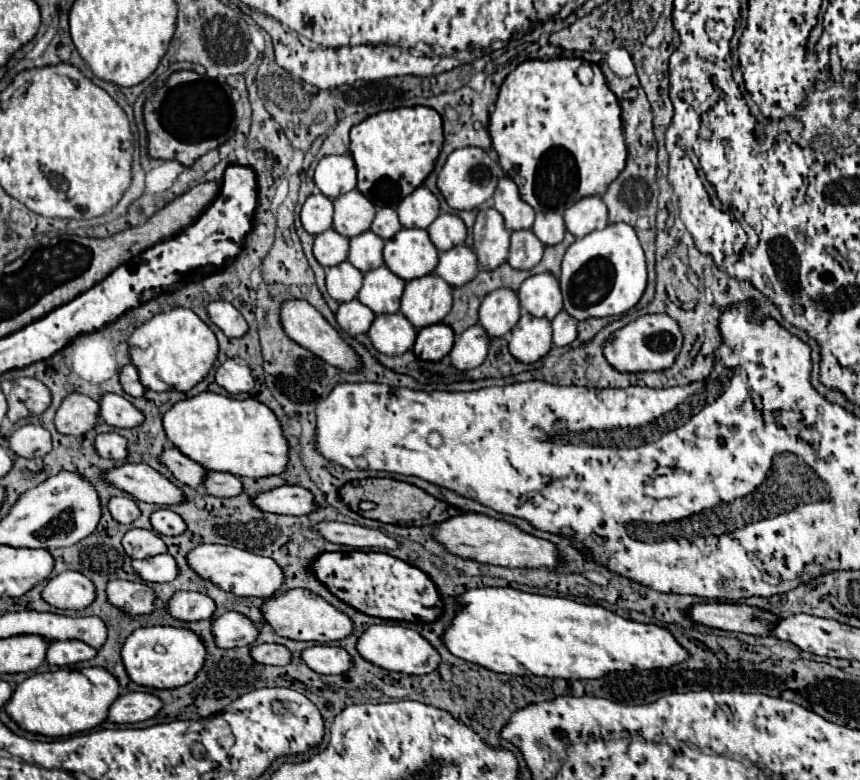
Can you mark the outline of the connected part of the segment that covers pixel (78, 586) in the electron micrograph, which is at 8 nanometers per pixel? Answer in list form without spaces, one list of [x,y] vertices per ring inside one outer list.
[[[65,571],[47,581],[41,597],[51,607],[79,611],[91,605],[95,597],[95,587],[85,575],[77,571]]]

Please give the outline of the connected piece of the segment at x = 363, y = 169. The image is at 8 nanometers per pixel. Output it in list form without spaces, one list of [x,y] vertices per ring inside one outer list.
[[[401,107],[367,117],[351,129],[351,157],[357,167],[357,189],[377,207],[397,207],[431,173],[441,151],[441,117],[429,107]]]

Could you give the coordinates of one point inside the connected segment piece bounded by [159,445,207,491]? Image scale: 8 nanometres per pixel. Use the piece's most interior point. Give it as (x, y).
(186, 471)

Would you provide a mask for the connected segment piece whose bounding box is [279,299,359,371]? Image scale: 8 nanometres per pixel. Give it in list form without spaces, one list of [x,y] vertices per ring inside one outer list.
[[[287,299],[287,301],[283,301],[279,315],[281,315],[281,325],[283,325],[287,337],[293,339],[297,345],[309,349],[311,353],[315,353],[317,357],[321,357],[323,361],[327,361],[327,363],[331,363],[331,365],[335,365],[339,369],[355,371],[359,367],[357,355],[351,351],[351,347],[345,341],[341,341],[341,337],[337,335],[337,331],[307,301],[303,301],[303,299]]]

